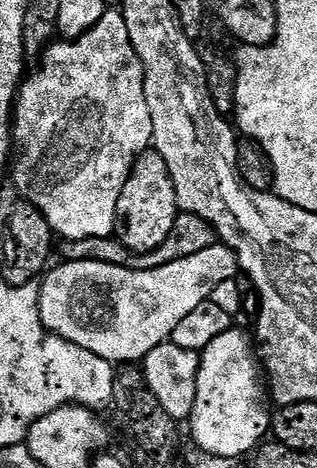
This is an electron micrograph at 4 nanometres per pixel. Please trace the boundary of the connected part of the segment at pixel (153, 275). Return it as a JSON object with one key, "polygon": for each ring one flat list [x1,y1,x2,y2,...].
{"polygon":[[221,242,157,269,132,270,100,261,70,260,54,268,39,285,44,327,51,335,61,336,120,366,143,361,150,350,171,337,174,326,186,314,211,301,218,282,236,280,241,271,235,253]]}

